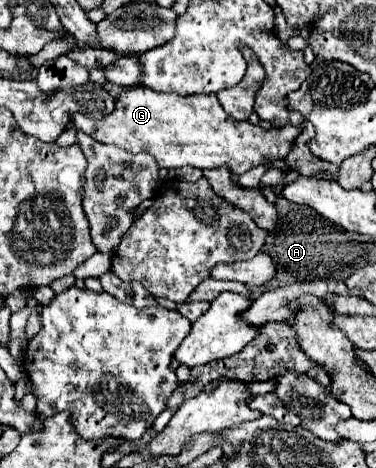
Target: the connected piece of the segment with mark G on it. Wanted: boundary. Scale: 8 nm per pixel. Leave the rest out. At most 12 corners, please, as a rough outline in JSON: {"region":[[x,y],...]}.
{"region":[[121,92],[73,124],[159,168],[285,158],[299,128],[229,120],[215,94]]}

